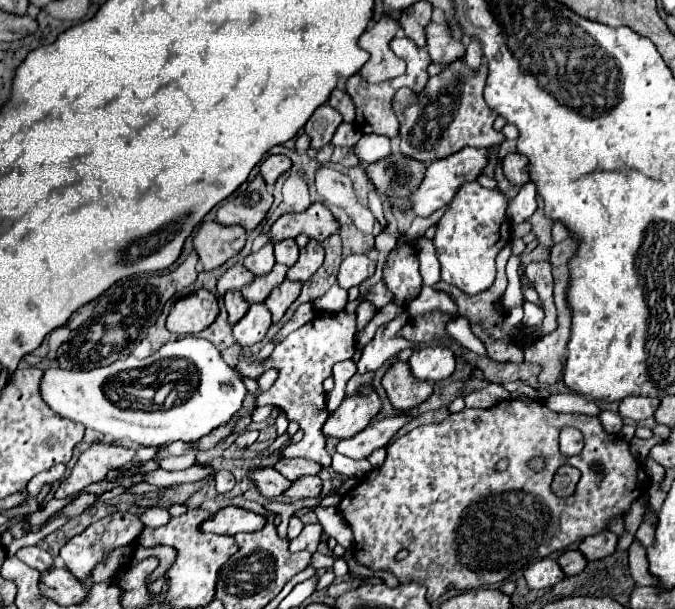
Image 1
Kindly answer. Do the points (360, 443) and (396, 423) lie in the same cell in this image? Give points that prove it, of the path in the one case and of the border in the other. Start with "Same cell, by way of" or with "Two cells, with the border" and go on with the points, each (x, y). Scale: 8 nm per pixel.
Same cell, by way of (360, 438), (378, 441)

